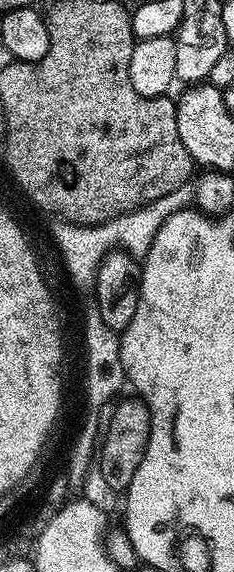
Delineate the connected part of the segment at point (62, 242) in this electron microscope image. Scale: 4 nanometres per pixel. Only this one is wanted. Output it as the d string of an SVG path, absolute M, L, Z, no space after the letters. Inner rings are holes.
M186 182L168 195L153 200L150 204L144 204L132 212L117 216L98 225L78 225L61 219L55 220L49 226L49 238L53 246L58 249L62 263L71 281L80 289L93 288L98 269L103 259L109 252L121 251L134 259L145 258L150 250L152 239L156 232L173 214L187 209L193 204L194 187L191 182Z

